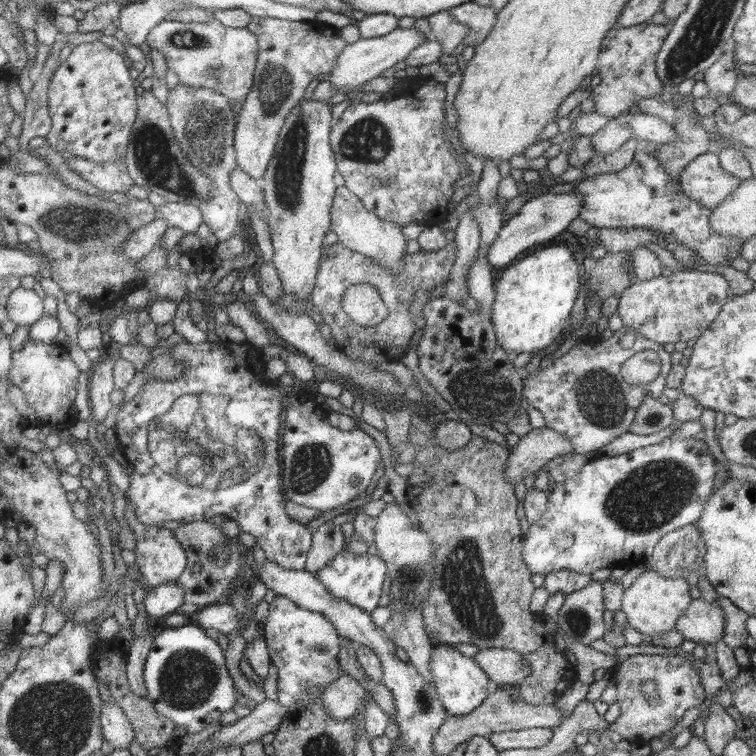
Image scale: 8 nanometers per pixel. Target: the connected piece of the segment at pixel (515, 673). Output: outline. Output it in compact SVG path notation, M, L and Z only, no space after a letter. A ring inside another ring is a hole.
M509 648L479 650L473 659L489 675L493 686L517 684L530 674L529 666L524 663L524 654Z

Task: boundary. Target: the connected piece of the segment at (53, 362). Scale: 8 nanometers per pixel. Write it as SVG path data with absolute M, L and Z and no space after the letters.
M28 339L22 349L13 352L13 368L10 368L8 381L24 392L25 399L34 408L39 426L49 426L66 433L70 426L78 422L78 410L74 408L78 374L80 368L72 362L66 348L60 348L60 344Z

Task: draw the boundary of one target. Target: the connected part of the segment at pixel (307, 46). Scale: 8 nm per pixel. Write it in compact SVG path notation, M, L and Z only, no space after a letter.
M252 17L248 30L258 38L259 60L256 84L250 90L238 115L234 133L234 150L238 166L259 181L265 176L270 161L276 156L281 128L290 111L306 96L305 88L319 74L329 73L348 44L341 38L340 29L319 21L291 21L279 18Z

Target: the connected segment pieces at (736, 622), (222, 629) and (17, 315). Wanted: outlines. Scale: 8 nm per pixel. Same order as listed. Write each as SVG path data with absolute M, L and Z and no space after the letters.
M724 596L718 598L719 605L725 614L725 627L722 640L731 648L746 646L745 640L749 636L746 621L749 614L738 608L731 600Z
M229 602L199 608L193 615L193 621L202 628L212 628L225 635L238 626L236 611Z
M19 287L10 294L6 310L10 321L18 327L30 327L44 316L43 299L33 289Z

